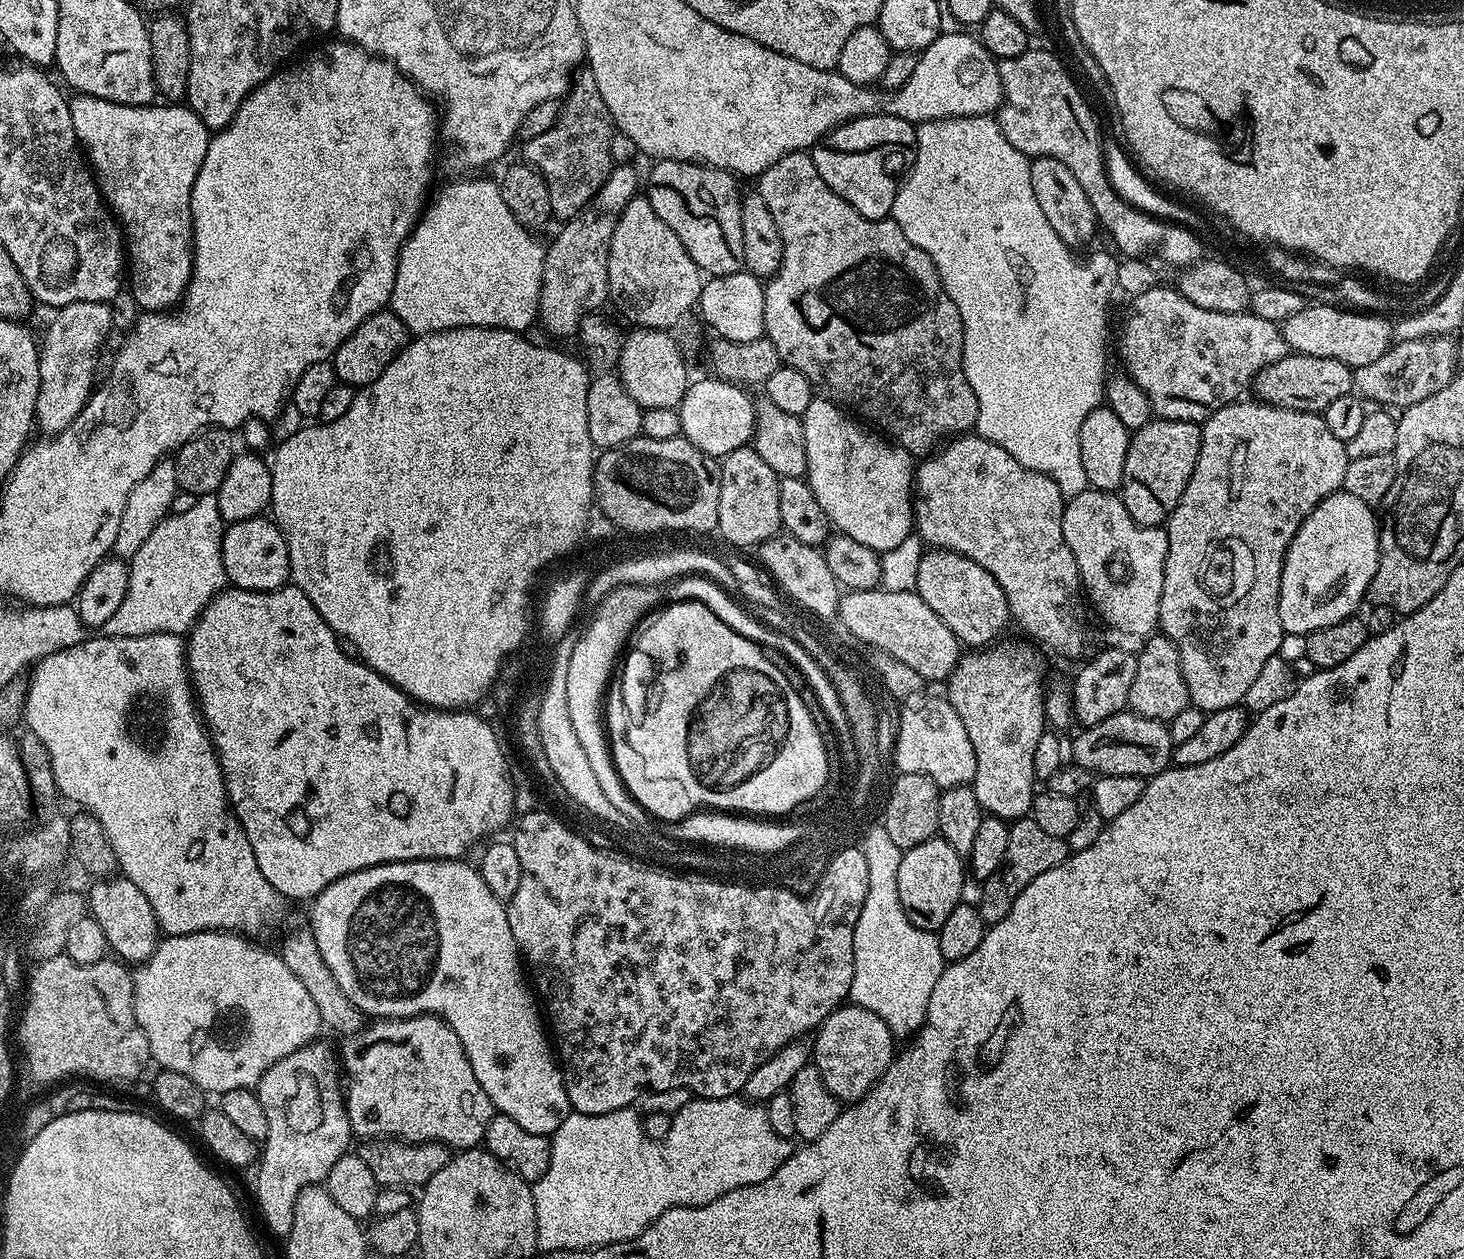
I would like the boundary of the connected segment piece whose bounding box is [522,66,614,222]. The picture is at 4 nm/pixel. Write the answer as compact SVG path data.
M581 67L563 97L554 126L550 126L546 134L538 134L538 138L530 138L522 144L523 159L540 171L546 190L550 190L550 210L556 220L567 222L578 215L612 173L614 161L610 142L613 131L612 115L606 102L602 102L598 82L594 82L591 68Z

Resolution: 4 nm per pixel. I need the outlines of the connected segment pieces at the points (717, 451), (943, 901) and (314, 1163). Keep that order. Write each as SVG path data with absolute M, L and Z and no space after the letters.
M693 379L678 409L680 431L698 450L708 456L722 458L734 450L745 447L753 439L756 430L756 406L743 387L728 380Z
M933 838L904 852L902 862L898 862L898 902L906 910L906 918L918 926L918 930L939 932L942 922L950 915L954 906L962 903L966 864L962 857L950 846L950 842Z
M320 1043L308 1044L276 1062L258 1085L270 1130L259 1153L256 1204L265 1226L280 1238L290 1234L298 1194L302 1194L304 1188L323 1185L330 1174L330 1166L346 1155L348 1143L354 1140L337 1053L334 1048L332 1052L330 1045Z

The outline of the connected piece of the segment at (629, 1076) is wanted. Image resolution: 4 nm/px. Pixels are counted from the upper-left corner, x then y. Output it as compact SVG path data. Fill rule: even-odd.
M533 810L523 813L519 819L515 821L516 837L511 837L510 842L518 850L522 878L514 898L506 904L508 921L554 1037L554 1048L558 1053L560 1071L564 1073L571 1111L582 1114L617 1112L619 1108L632 1106L643 1092L678 1087L690 1090L693 1097L705 1100L743 1093L746 1078L750 1078L762 1062L786 1045L804 1038L807 1032L808 1035L815 1033L820 1023L849 999L850 986L854 982L854 926L858 922L858 914L862 914L862 902L866 902L866 890L870 887L866 854L860 846L843 847L826 866L816 888L808 895L797 895L784 887L746 889L744 886L725 884L720 878L705 878L699 874L675 876L675 871L641 862L628 854L623 856L620 852L607 852L583 840L574 829L567 828L558 817L548 812Z

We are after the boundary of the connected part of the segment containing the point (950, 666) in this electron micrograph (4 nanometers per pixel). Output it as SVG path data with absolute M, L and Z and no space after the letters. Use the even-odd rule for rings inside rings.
M874 588L865 592L845 591L840 597L840 607L842 614L839 623L848 627L850 635L857 636L864 644L869 644L869 649L890 654L898 658L898 662L906 662L906 666L918 670L918 674L926 682L947 681L961 658L962 645L950 630L950 626L946 626L946 622L942 622L942 618L938 618L938 614L934 614L934 610L930 610L930 606L926 606L926 602L922 602L922 598L916 595L915 591L888 592Z

